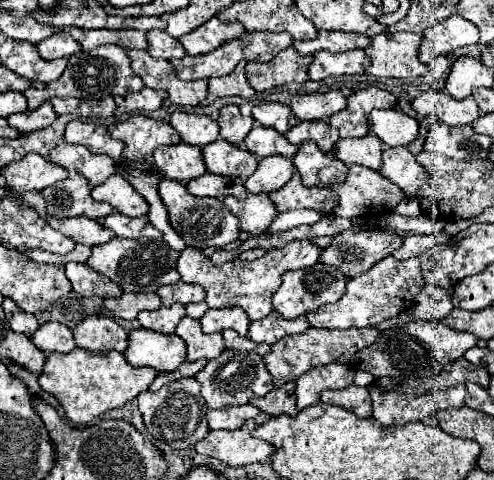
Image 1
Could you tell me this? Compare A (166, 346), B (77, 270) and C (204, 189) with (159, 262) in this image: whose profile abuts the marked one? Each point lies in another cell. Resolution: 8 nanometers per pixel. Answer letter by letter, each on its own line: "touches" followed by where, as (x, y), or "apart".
A: apart
B: touches (104, 275)
C: apart

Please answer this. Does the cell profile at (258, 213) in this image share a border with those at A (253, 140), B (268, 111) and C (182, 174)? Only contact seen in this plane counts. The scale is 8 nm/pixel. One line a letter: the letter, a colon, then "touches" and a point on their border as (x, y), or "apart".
A: apart
B: apart
C: apart

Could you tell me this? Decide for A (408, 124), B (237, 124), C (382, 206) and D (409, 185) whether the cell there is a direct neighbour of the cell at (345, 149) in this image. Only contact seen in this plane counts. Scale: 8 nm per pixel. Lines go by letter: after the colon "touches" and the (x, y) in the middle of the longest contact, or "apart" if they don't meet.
A: touches (379, 138)
B: apart
C: touches (363, 165)
D: touches (381, 159)

